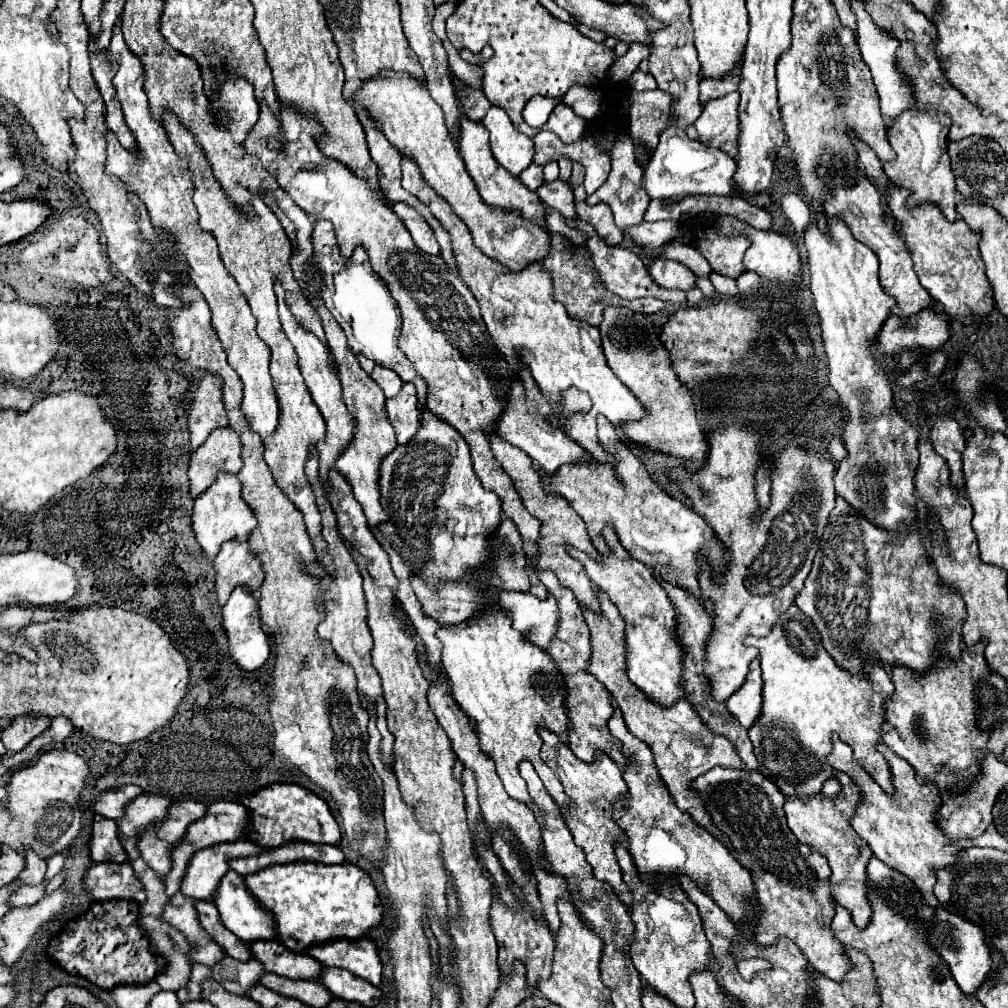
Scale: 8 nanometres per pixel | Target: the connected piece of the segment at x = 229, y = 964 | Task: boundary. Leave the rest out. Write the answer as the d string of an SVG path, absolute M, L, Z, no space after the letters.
M227 956L213 966L213 980L217 980L225 990L239 996L245 996L253 986L257 986L263 974L265 968L257 960L239 962Z

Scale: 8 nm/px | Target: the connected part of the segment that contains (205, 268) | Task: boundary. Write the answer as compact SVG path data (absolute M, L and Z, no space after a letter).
M121 18L117 20L117 26L113 28L113 38L107 50L101 52L101 58L109 58L109 62L117 62L117 74L113 78L113 84L117 88L117 98L121 102L125 122L135 138L137 152L123 150L123 146L117 142L117 136L107 128L105 140L107 140L107 170L109 174L119 176L129 190L133 190L139 200L147 206L151 222L157 230L163 234L171 234L177 244L177 252L181 252L189 266L193 282L199 284L199 292L203 294L207 306L211 308L211 322L217 332L217 338L223 344L223 350L227 354L229 366L237 372L237 376L243 382L243 404L241 410L247 416L249 428L257 432L263 440L273 436L279 422L279 402L277 394L271 384L269 376L269 346L261 342L257 334L257 320L253 318L253 312L249 310L249 304L245 302L245 296L241 290L237 290L237 282L229 278L229 272L225 266L221 266L221 258L217 254L217 242L213 242L211 234L205 234L197 222L197 210L193 206L193 180L189 178L189 164L185 158L181 158L173 144L167 138L167 132L163 124L159 124L153 114L149 114L149 102L147 94L143 90L143 76L145 70L141 70L141 60L127 48L123 34L121 34Z

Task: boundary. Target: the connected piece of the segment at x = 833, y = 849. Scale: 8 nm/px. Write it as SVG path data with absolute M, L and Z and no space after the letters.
M837 772L835 778L843 784L843 790L835 800L821 798L819 794L815 794L809 800L789 798L785 802L785 816L787 816L787 824L789 824L791 832L797 836L797 840L801 844L815 848L819 854L823 854L827 858L827 862L833 870L831 884L833 884L835 902L849 910L857 928L865 928L865 926L869 926L867 922L871 918L871 902L867 898L869 876L865 874L865 866L867 866L869 858L873 856L873 852L869 850L867 842L863 838L859 838L859 834L849 826L849 822L853 820L853 814L857 812L857 806L861 802L861 790L857 790L855 782L845 772Z

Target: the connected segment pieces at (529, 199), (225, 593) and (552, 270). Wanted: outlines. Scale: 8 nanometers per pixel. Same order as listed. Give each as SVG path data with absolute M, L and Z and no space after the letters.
M463 110L459 112L459 132L457 132L457 146L459 154L467 166L469 176L473 178L481 198L491 206L501 206L505 210L519 210L525 218L535 220L537 224L543 224L543 204L537 198L535 192L525 188L519 178L513 178L511 174L505 174L497 162L493 162L493 152L489 150L489 130L485 130L483 122L471 120Z
M225 542L215 558L215 588L219 604L223 606L235 586L243 584L249 590L257 590L263 582L265 572L261 572L261 562L253 550L249 550L249 542Z
M553 234L551 244L553 248L551 248L551 254L543 262L543 268L551 274L553 298L567 308L569 318L587 322L591 326L599 326L603 310L607 306L621 306L623 300L617 294L605 290L605 284L601 282L601 276L597 274L597 268L593 266L593 254L589 254L587 246L577 246L569 242L569 238L565 238L563 234Z

